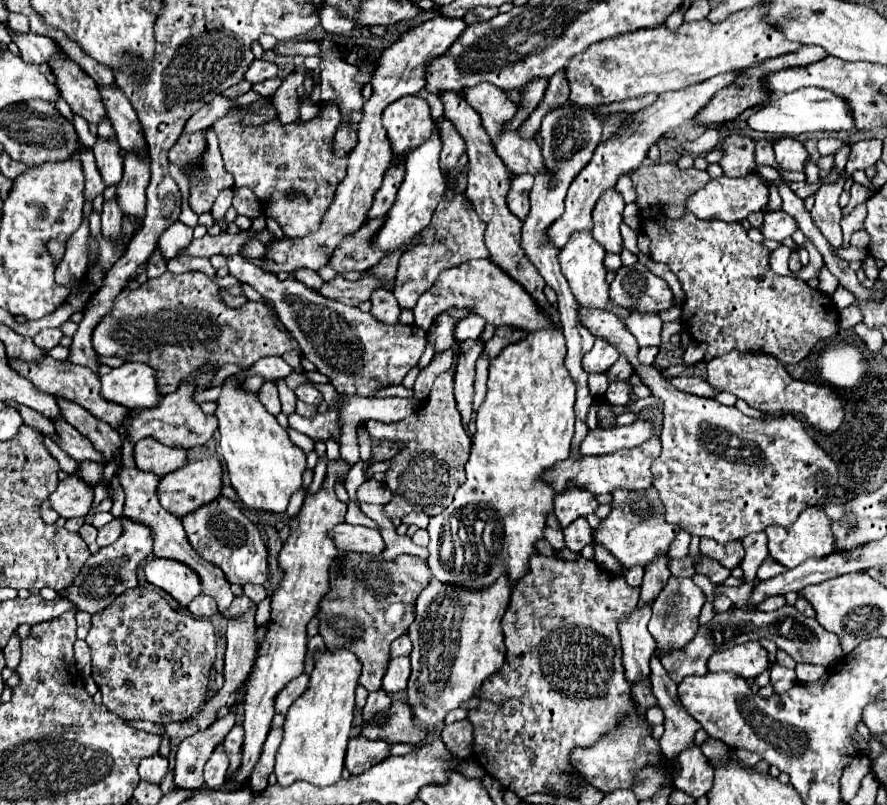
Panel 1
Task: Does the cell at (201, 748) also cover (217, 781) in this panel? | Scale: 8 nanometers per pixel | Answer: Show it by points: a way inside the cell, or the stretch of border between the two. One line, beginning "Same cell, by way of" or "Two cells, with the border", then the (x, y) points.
Two cells, with the border (205, 783), (203, 771), (206, 762), (212, 755), (213, 749), (216, 748), (218, 744), (223, 743)

